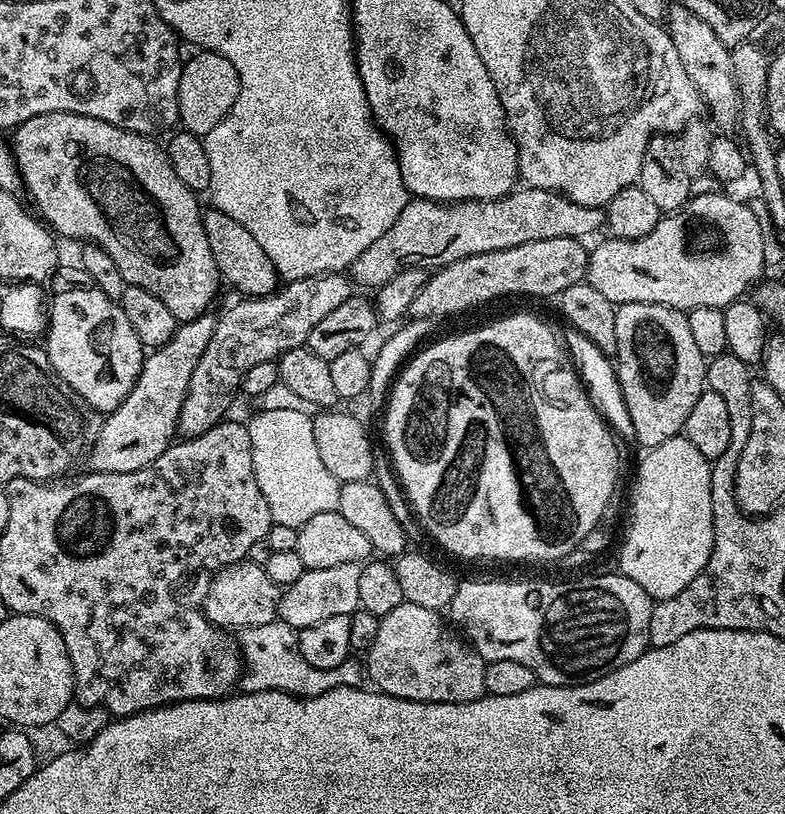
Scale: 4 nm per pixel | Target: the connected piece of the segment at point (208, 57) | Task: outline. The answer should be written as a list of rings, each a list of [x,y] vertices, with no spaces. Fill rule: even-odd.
[[[203,50],[195,53],[183,61],[180,69],[180,81],[178,82],[178,110],[180,111],[179,123],[183,131],[192,132],[194,135],[203,138],[230,114],[234,102],[238,98],[240,79],[238,70],[222,58],[217,52],[206,52]]]

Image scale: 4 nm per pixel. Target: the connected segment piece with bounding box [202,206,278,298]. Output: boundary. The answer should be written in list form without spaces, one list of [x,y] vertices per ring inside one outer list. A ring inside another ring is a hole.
[[[211,206],[205,207],[202,212],[202,230],[206,230],[206,242],[210,242],[210,254],[214,254],[214,266],[220,272],[221,281],[232,288],[240,291],[239,295],[244,298],[268,296],[276,291],[278,277],[276,267],[266,258],[266,250],[258,246],[254,234],[246,230],[230,214],[222,214],[222,210]]]

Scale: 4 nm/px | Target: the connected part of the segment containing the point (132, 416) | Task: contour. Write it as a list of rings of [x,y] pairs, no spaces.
[[[212,314],[199,316],[197,320],[185,320],[177,327],[170,342],[145,355],[136,385],[130,394],[126,394],[122,406],[103,417],[99,433],[91,441],[87,453],[87,467],[91,471],[130,473],[156,461],[167,450],[177,431],[179,412],[188,393],[194,366],[198,366],[198,358],[202,358],[206,346],[210,346],[216,322],[217,317]]]

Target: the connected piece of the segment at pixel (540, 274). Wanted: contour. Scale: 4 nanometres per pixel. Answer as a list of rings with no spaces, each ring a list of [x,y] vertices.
[[[542,238],[542,242],[526,242],[506,250],[494,250],[467,256],[437,268],[428,281],[414,294],[408,316],[418,320],[432,320],[436,316],[456,316],[467,308],[476,308],[499,296],[552,296],[566,286],[574,286],[585,279],[589,249],[574,238]]]

